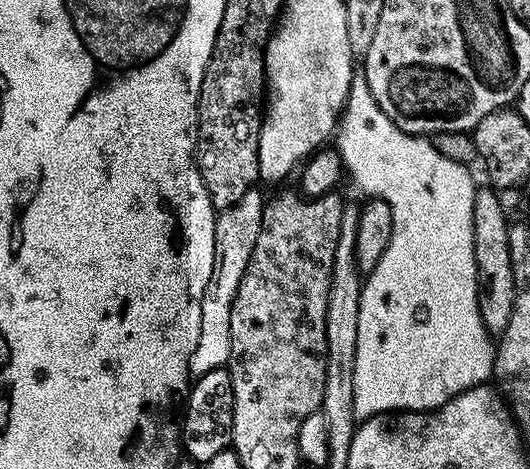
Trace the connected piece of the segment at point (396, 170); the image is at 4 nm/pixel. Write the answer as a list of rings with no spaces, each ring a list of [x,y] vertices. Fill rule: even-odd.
[[[354,82],[349,87],[347,107],[339,117],[339,131],[336,133],[336,147],[341,154],[341,167],[353,179],[353,184],[362,192],[362,197],[385,200],[391,206],[393,219],[393,237],[383,250],[383,258],[379,258],[379,266],[364,277],[361,285],[361,301],[359,302],[359,346],[355,350],[355,414],[358,421],[369,420],[373,416],[396,414],[399,412],[431,412],[442,408],[448,400],[455,398],[460,392],[484,385],[493,375],[493,358],[495,344],[489,331],[483,326],[483,318],[479,314],[477,301],[477,271],[475,270],[475,254],[473,253],[473,194],[475,183],[469,177],[470,169],[464,164],[453,164],[451,158],[437,155],[437,151],[425,138],[415,138],[410,132],[398,132],[397,127],[381,115],[379,106],[364,83]]]

